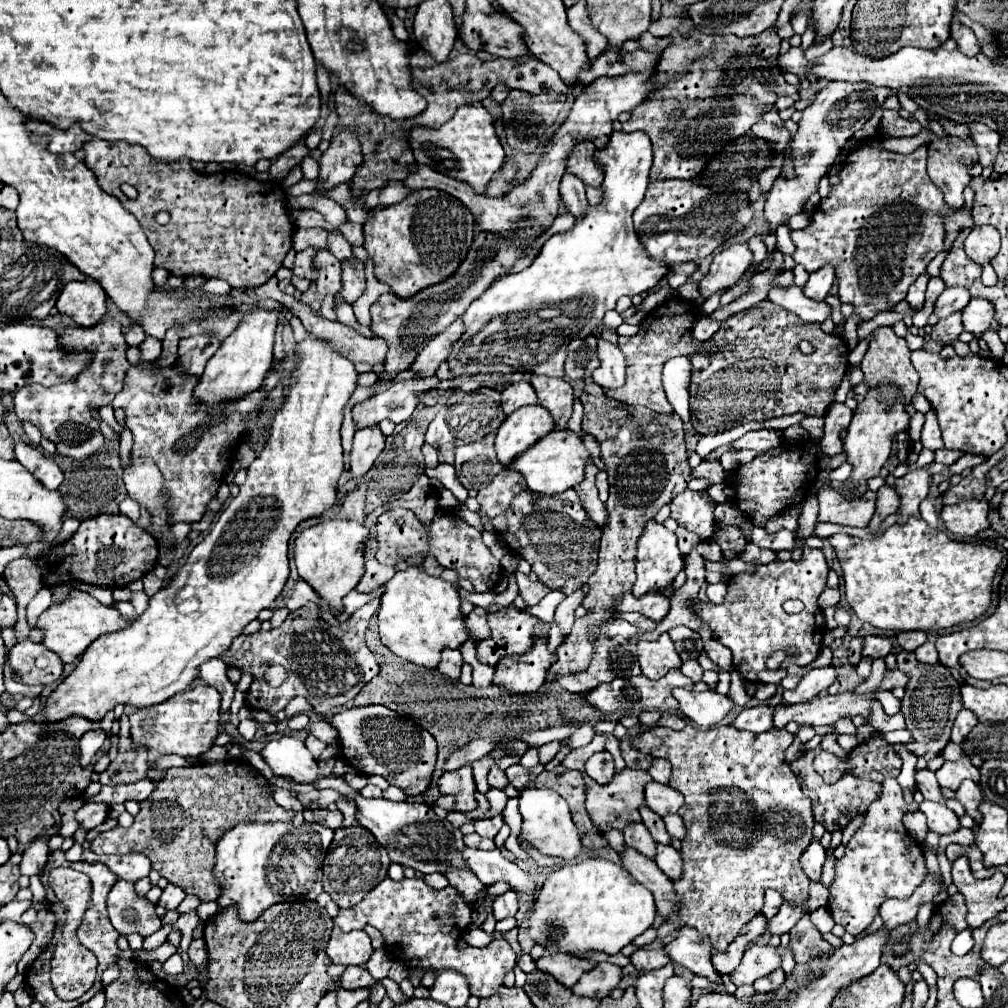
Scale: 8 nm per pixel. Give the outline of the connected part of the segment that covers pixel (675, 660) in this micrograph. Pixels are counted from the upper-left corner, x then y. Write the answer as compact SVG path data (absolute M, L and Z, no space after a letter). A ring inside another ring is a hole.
M662 634L658 640L652 640L652 642L638 640L636 652L638 652L642 674L650 680L658 680L668 670L682 666L682 660L668 634Z

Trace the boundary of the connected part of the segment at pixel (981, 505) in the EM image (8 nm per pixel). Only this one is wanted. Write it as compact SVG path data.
M964 498L956 504L942 508L942 520L948 532L958 534L962 538L972 538L976 532L990 528L988 520L988 500L978 498Z

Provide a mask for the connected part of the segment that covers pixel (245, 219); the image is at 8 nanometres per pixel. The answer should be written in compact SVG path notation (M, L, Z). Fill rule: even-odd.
M92 138L84 144L84 164L98 178L98 186L104 192L114 194L122 202L122 206L138 218L148 236L148 242L154 244L156 268L166 268L174 276L180 278L202 276L206 280L220 278L228 282L234 290L246 292L250 288L268 282L282 266L286 252L292 248L294 224L290 220L286 192L280 182L258 182L238 171L200 173L190 166L188 158L178 160L174 164L166 164L148 156L148 152L136 144L128 142L112 144L100 138ZM120 184L132 184L138 190L138 198L130 200L128 196L124 196ZM158 212L168 212L170 222L160 226L154 218Z

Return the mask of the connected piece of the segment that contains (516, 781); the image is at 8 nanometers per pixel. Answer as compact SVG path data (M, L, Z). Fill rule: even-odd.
M520 764L510 766L506 772L508 772L508 778L510 778L510 782L512 782L512 786L514 786L516 790L522 790L522 788L526 788L526 786L528 786L530 772L528 772L526 768L522 768Z

